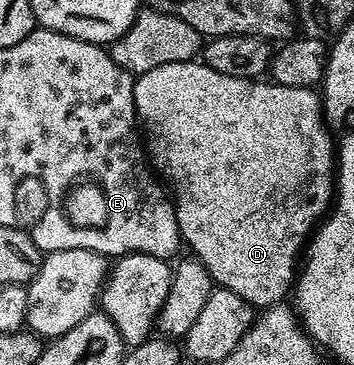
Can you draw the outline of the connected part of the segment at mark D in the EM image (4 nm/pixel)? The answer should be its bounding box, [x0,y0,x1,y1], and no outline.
[133,59,337,310]

